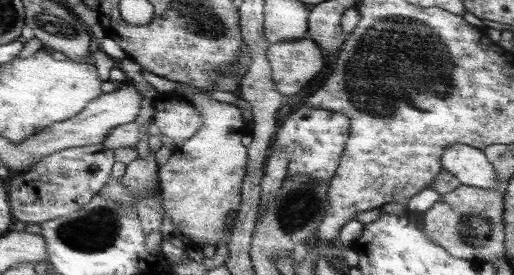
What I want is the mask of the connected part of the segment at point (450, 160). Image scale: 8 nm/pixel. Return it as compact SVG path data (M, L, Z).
M455 144L440 158L442 168L451 172L461 186L489 188L496 184L496 172L486 154L477 148Z

